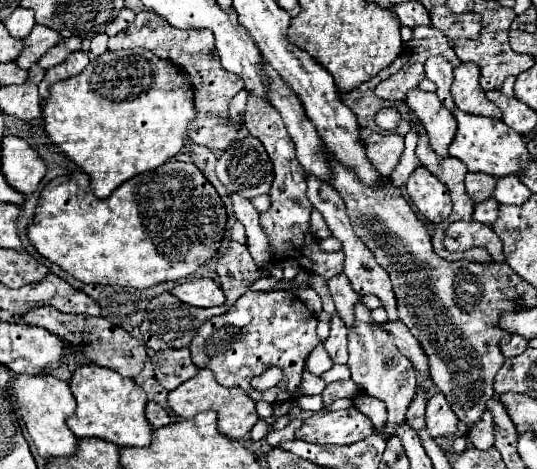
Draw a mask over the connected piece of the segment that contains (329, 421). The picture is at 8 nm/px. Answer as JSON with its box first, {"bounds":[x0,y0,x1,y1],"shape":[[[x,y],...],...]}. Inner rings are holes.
{"bounds":[296,408,372,444],"shape":[[[358,408],[350,410],[320,410],[304,420],[302,428],[296,432],[298,440],[314,444],[350,444],[370,436],[372,424]]]}

